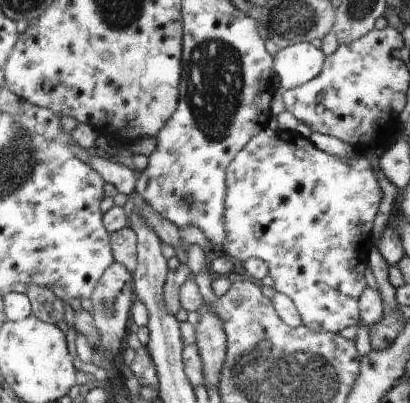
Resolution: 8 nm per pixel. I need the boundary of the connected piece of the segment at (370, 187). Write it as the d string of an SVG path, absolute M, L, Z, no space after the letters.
M264 129L258 136L252 137L232 159L228 169L226 169L226 197L224 201L224 233L226 233L226 243L222 249L226 255L230 255L238 261L246 261L250 257L261 259L269 265L269 275L274 281L272 286L278 293L288 295L294 303L294 307L300 314L302 324L317 332L340 333L344 327L357 325L360 321L359 299L366 289L366 263L368 255L364 253L368 249L368 239L372 235L372 223L378 213L380 201L382 201L382 189L378 181L378 173L372 167L372 163L364 155L357 154L355 159L338 159L337 156L316 148L310 139L305 138L296 130L276 130Z

